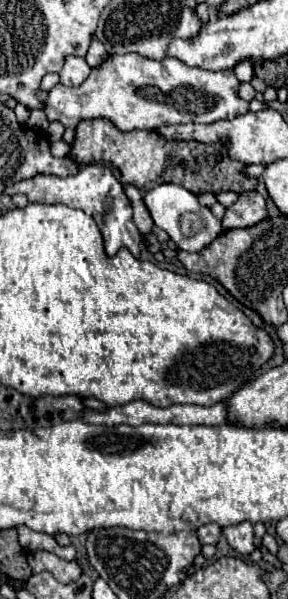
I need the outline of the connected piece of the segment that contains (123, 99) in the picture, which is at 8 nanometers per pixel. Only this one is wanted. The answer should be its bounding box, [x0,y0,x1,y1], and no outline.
[45,53,249,131]

